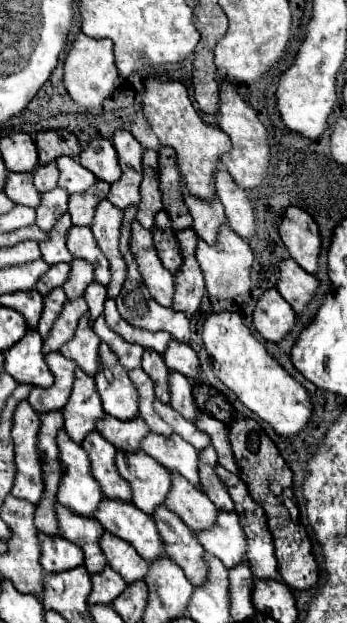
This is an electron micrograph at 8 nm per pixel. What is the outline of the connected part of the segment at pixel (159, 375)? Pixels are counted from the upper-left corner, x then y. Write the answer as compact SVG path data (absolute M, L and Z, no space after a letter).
M146 350L142 358L142 368L156 384L156 398L164 404L170 404L170 370L166 368L164 358L160 354L154 354L154 350Z

